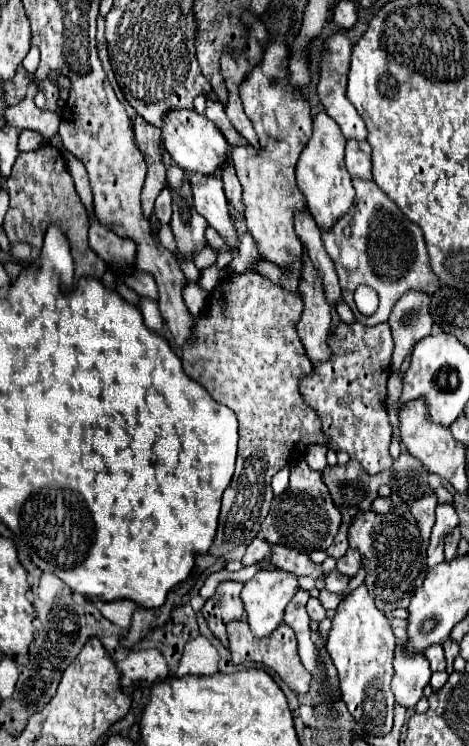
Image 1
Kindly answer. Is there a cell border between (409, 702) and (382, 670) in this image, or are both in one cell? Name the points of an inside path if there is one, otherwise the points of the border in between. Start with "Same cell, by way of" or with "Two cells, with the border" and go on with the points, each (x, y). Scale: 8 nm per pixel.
Two cells, with the border (396, 643), (392, 663), (394, 674), (393, 679), (391, 680), (391, 690), (395, 695), (396, 703)

